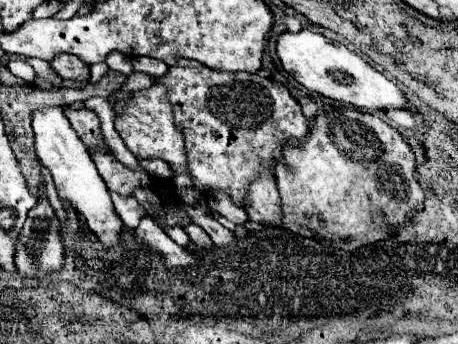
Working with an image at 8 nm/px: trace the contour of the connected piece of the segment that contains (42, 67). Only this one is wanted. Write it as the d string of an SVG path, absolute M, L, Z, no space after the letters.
M26 57L25 62L27 62L33 67L36 73L36 77L42 77L43 79L48 79L57 88L62 87L63 80L51 68L50 63L34 57Z

